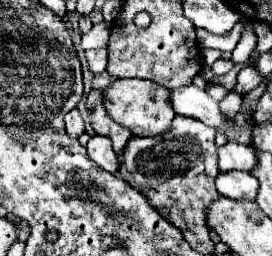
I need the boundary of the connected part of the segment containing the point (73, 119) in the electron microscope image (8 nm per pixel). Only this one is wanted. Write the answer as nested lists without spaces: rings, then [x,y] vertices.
[[[71,109],[71,111],[65,115],[65,127],[67,127],[67,133],[69,133],[71,137],[75,137],[75,139],[85,131],[85,125],[83,125],[83,119],[81,119],[79,109]]]

